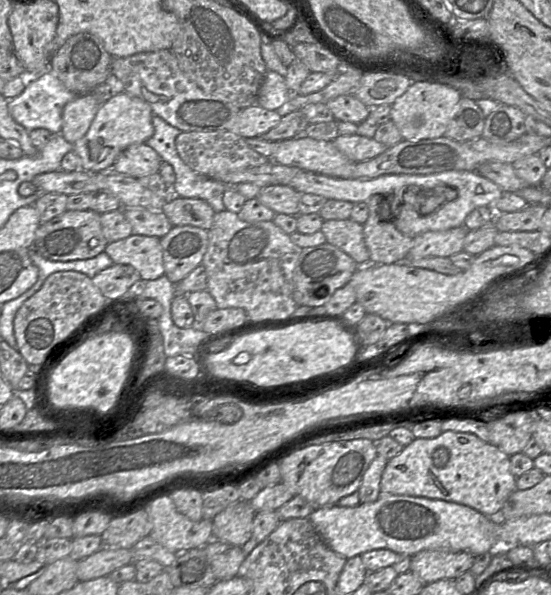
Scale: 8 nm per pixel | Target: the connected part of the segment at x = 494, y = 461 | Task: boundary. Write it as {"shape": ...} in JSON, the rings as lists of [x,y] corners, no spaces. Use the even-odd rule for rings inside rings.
{"shape":[[[443,431],[435,438],[415,438],[390,459],[383,471],[382,494],[408,495],[445,500],[499,518],[507,498],[516,491],[510,456],[471,433]]]}

